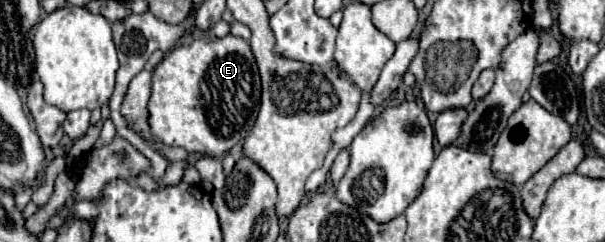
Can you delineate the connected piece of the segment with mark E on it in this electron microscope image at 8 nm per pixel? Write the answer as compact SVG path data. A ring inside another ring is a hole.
M227 35L223 39L213 37L213 41L197 39L191 45L181 45L167 53L153 71L151 97L147 103L151 135L167 147L183 147L189 155L221 157L249 135L259 113L259 103L261 79L249 43L235 35Z

